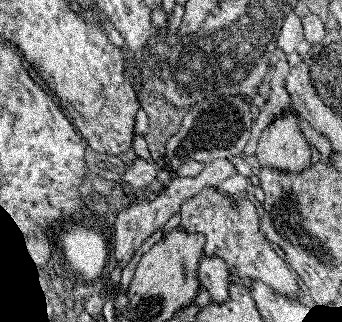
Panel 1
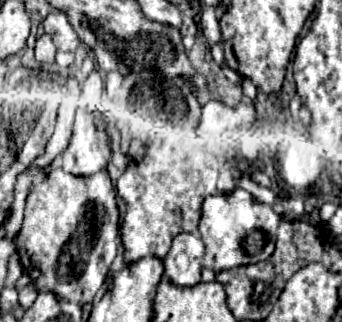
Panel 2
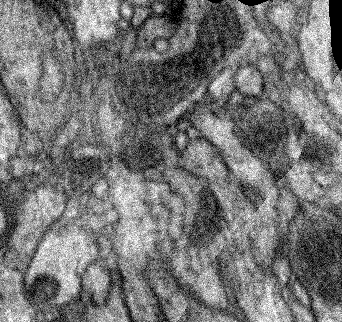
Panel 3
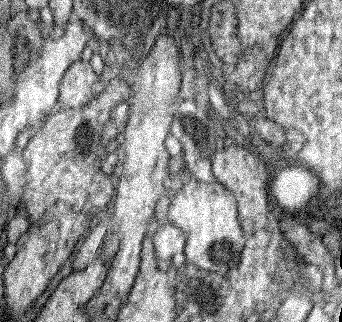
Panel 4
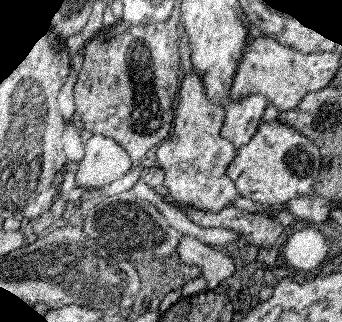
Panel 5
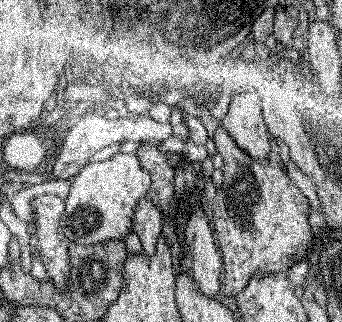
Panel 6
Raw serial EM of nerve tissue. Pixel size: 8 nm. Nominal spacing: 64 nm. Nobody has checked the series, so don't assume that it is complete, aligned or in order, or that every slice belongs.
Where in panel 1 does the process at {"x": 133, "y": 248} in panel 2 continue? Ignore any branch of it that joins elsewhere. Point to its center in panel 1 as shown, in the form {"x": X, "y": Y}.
{"x": 235, "y": 234}

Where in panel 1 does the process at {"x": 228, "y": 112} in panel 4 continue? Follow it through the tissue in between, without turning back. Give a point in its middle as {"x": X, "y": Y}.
{"x": 141, "y": 120}

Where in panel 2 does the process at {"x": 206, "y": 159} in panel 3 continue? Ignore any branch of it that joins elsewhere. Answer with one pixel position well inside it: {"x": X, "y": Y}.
{"x": 88, "y": 152}

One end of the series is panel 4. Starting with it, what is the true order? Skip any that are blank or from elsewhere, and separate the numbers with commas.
4, 3, 6, 1, 5, 2

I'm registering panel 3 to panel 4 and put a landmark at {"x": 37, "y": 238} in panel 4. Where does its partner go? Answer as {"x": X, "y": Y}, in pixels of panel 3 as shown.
{"x": 263, "y": 280}

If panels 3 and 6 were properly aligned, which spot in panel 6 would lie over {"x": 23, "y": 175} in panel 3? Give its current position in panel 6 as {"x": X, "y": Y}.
{"x": 68, "y": 101}

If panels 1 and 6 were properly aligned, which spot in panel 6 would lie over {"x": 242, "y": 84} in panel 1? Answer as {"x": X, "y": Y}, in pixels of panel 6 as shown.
{"x": 212, "y": 53}

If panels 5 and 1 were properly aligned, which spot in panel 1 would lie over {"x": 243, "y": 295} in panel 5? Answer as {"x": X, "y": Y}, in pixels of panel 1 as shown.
{"x": 103, "y": 169}

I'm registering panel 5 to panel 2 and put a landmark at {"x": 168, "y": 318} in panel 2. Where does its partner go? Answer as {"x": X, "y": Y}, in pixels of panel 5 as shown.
{"x": 264, "y": 52}

